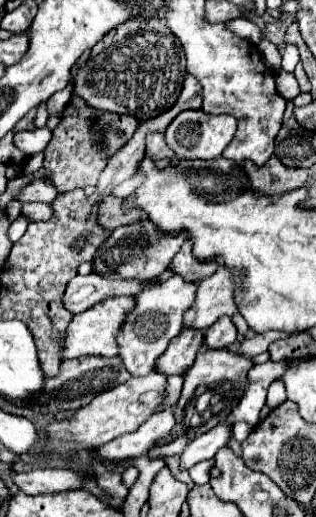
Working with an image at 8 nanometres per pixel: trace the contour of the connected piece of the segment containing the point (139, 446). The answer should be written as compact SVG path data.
M163 410L147 418L143 426L139 426L133 434L121 434L121 438L113 438L107 446L99 446L95 456L99 460L125 460L135 456L145 456L157 440L167 438L175 426L175 418L171 410Z

